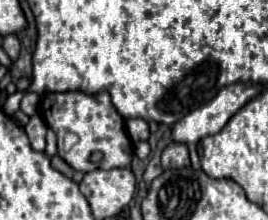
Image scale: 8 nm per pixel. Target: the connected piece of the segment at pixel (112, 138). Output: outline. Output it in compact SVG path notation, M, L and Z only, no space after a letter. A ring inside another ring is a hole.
M58 92L58 94L46 94L42 98L40 114L46 120L46 124L56 132L58 136L58 154L74 168L80 172L90 172L94 164L90 162L90 156L94 152L102 152L104 158L98 164L102 170L110 168L126 168L132 162L134 156L134 144L126 136L124 128L124 118L116 112L116 108L110 102L108 92L98 92L98 94L84 94L84 92ZM66 132L78 134L78 144L72 146L72 150L62 152L62 138Z

